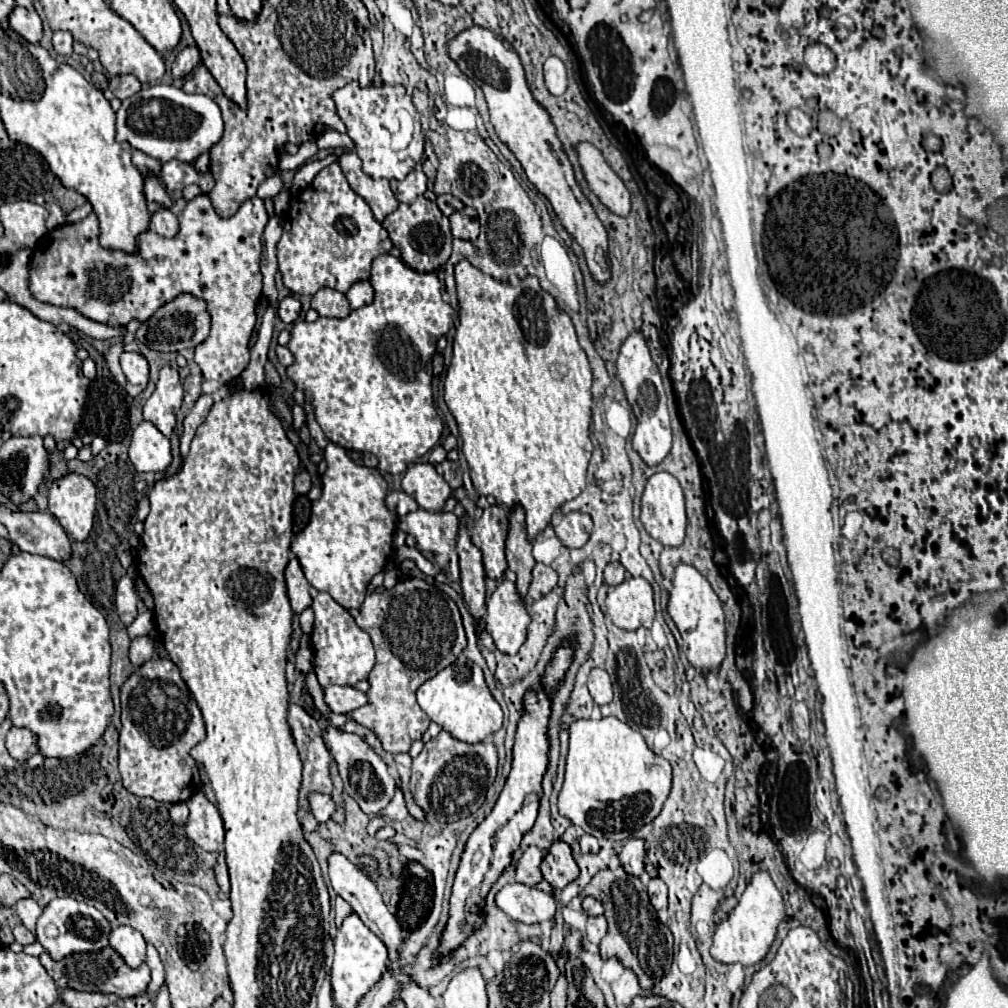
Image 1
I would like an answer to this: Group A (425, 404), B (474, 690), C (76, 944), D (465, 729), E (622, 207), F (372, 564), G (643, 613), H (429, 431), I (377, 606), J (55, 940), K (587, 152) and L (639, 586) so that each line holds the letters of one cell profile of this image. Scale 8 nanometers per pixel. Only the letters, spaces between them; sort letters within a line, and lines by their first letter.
A H
B D
C J
E K
F
G L
I

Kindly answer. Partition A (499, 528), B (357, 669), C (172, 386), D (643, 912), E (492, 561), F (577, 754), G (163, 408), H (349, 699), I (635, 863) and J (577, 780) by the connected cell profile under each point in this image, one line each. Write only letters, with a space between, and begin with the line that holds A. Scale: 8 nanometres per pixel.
A E
B
C G
D
F J
H
I

